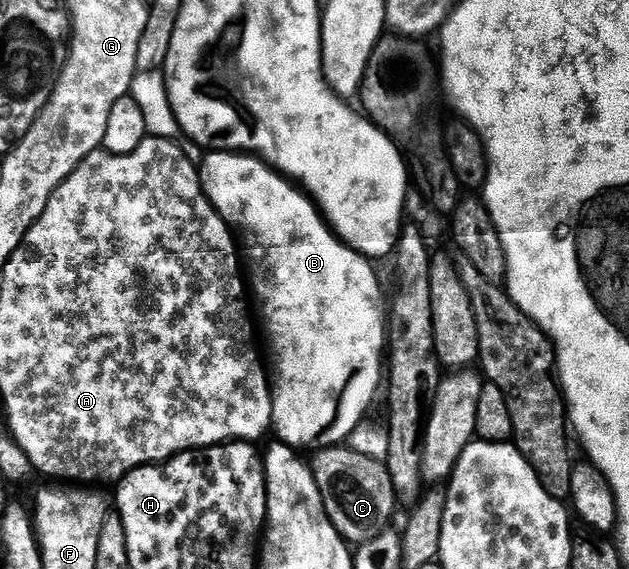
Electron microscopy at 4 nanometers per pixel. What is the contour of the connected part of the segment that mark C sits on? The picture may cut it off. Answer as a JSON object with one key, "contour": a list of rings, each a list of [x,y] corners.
{"contour":[[[322,447],[317,452],[319,453],[315,455],[314,461],[312,460],[312,470],[328,519],[347,542],[371,541],[391,524],[390,516],[394,513],[394,505],[396,506],[394,484],[388,475],[385,464],[349,447]]]}

